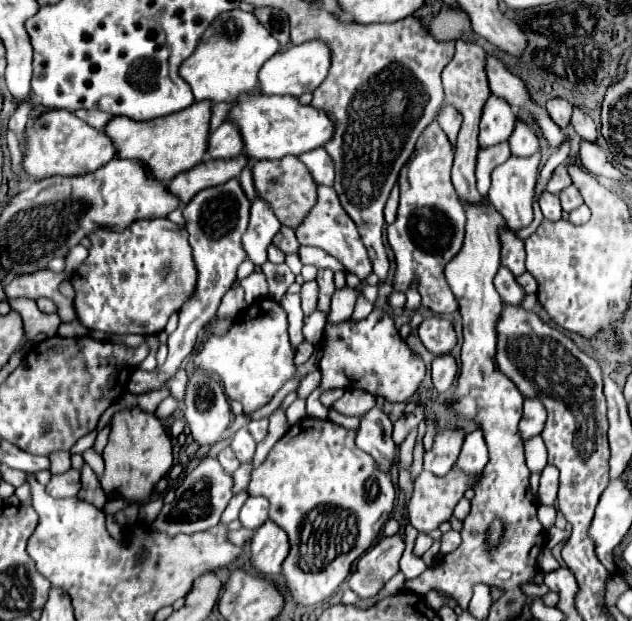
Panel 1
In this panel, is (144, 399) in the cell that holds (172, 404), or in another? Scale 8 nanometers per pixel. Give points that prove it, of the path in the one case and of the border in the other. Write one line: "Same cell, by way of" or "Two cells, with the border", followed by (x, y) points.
Two cells, with the border (155, 413), (158, 405), (163, 400), (171, 396)

